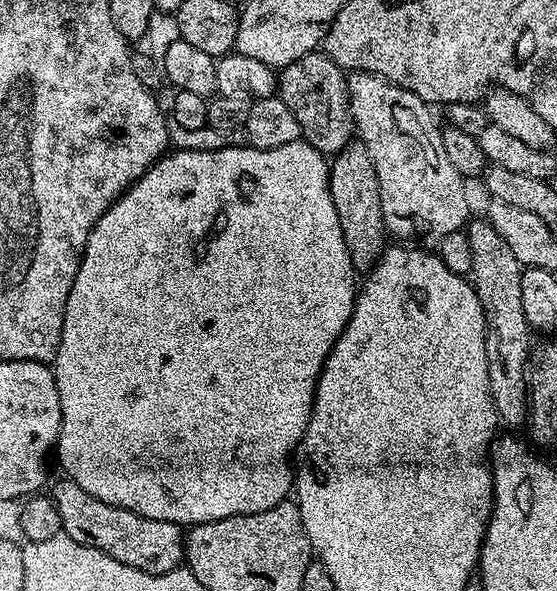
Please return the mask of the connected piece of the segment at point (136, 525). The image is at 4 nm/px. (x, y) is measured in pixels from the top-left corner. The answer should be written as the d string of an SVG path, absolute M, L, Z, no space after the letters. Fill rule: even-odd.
M64 477L61 480L61 483L51 484L50 498L58 509L63 534L78 541L78 545L93 547L114 557L114 561L122 561L122 565L130 565L134 569L155 575L170 573L185 562L186 531L181 524L154 521L130 509L106 505L106 501L90 497L90 493L86 493L86 489L82 489L82 485L78 485L73 479Z

